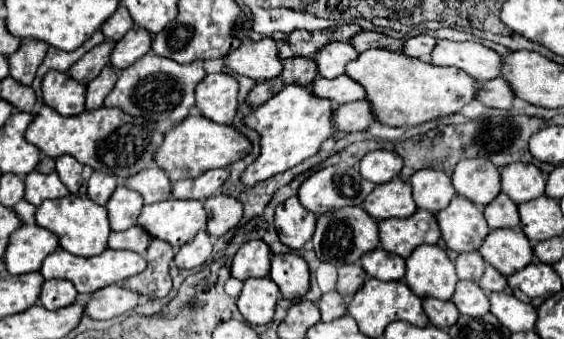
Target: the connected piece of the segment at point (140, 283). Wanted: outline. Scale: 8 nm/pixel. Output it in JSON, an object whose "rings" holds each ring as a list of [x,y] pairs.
{"rings":[[[151,239],[151,245],[145,253],[145,259],[149,263],[147,269],[135,277],[125,279],[121,285],[151,299],[165,297],[171,291],[169,263],[173,261],[173,257],[175,251],[169,243],[165,243],[163,239]]]}

